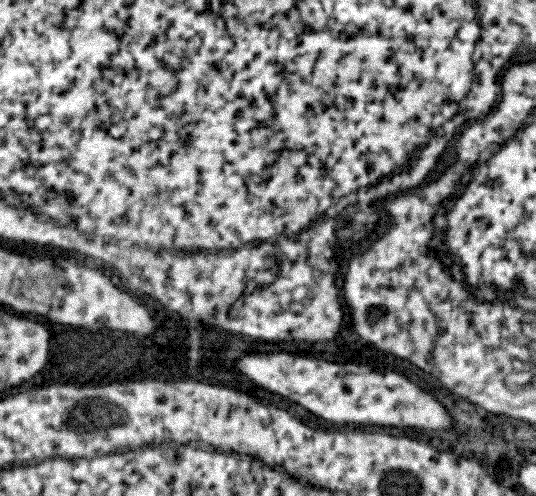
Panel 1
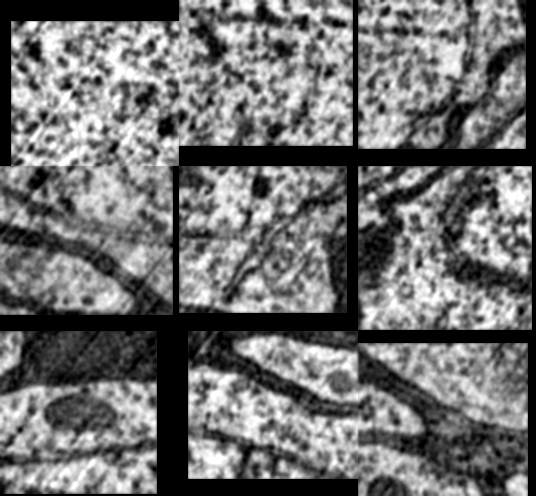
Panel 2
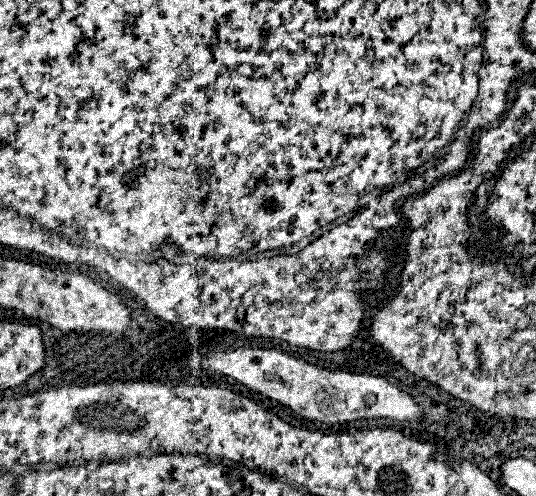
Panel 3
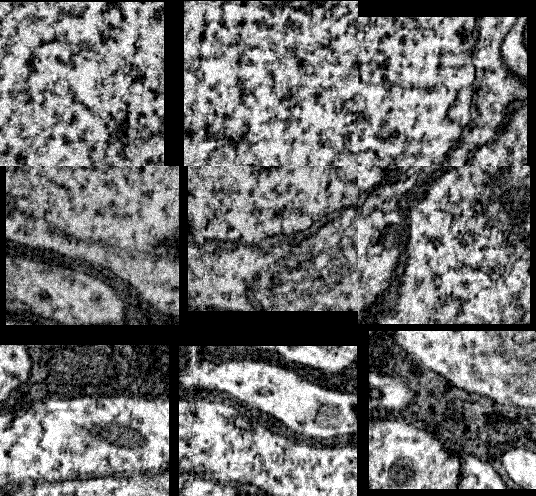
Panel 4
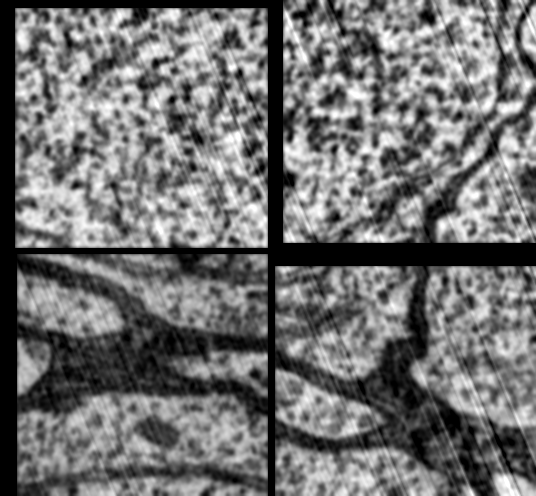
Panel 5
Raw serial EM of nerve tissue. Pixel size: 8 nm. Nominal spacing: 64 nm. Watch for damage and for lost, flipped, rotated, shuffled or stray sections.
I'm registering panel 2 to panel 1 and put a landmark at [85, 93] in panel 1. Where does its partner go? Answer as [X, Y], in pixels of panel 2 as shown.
[96, 114]

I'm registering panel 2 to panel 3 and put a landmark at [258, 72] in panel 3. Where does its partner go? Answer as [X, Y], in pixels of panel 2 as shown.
[253, 52]

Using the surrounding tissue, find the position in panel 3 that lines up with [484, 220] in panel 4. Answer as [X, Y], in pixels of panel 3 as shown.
[490, 227]

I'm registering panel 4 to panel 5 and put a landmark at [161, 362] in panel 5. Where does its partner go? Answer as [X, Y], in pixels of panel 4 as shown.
[134, 369]

